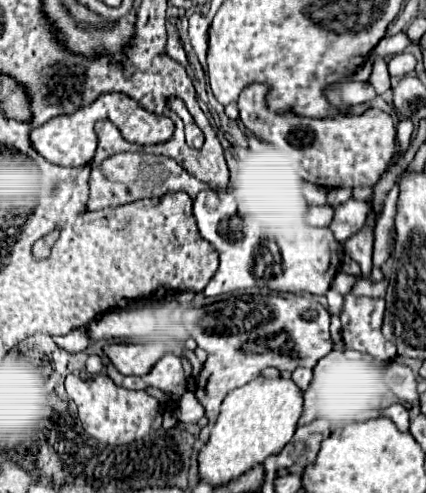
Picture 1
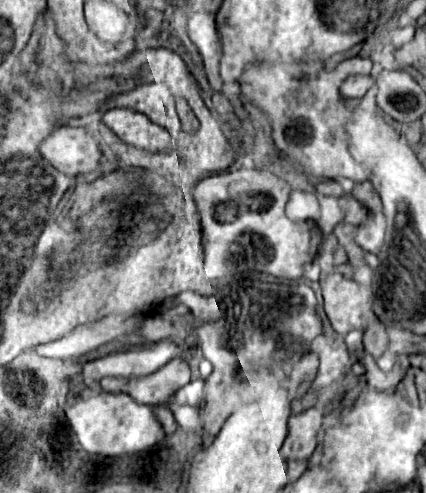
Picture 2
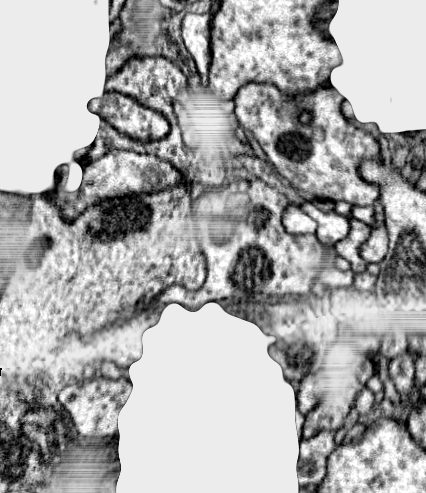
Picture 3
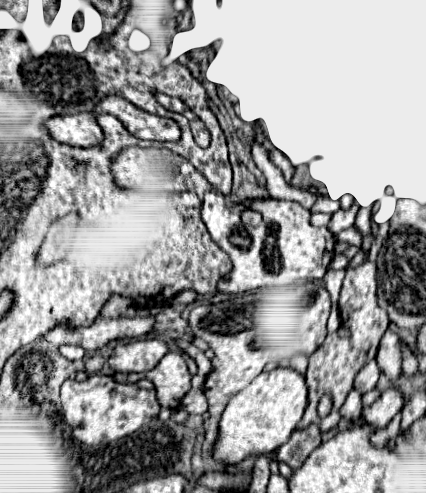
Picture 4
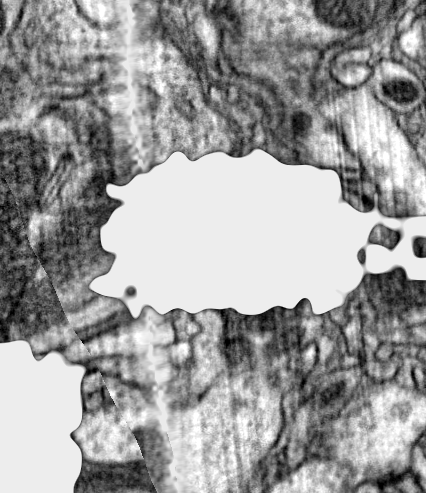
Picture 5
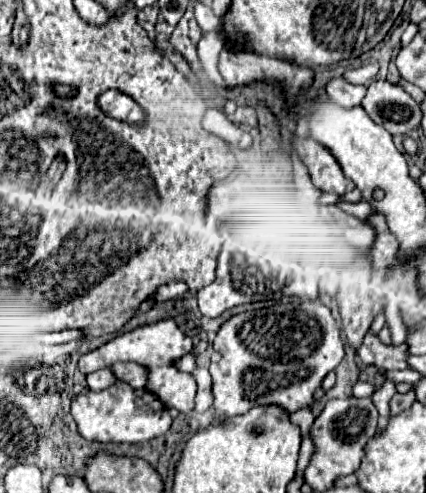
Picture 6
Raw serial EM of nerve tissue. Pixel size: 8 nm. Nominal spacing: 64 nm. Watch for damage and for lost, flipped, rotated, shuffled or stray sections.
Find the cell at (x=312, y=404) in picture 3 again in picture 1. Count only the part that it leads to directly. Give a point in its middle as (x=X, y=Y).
(x=303, y=377)

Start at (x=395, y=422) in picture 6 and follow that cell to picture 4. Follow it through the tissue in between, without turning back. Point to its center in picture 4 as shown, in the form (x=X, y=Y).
(x=349, y=477)

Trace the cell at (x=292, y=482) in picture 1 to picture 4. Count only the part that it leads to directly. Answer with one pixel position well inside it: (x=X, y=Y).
(x=278, y=490)

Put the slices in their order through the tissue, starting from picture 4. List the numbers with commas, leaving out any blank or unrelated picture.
4, 1, 3, 2, 5, 6

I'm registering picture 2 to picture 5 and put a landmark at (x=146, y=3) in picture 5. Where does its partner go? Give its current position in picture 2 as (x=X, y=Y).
(x=151, y=12)

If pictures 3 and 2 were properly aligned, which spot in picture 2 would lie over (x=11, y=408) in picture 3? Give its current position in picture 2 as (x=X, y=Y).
(x=12, y=411)

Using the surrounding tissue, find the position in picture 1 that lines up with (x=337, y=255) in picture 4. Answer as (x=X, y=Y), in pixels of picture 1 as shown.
(x=343, y=271)

